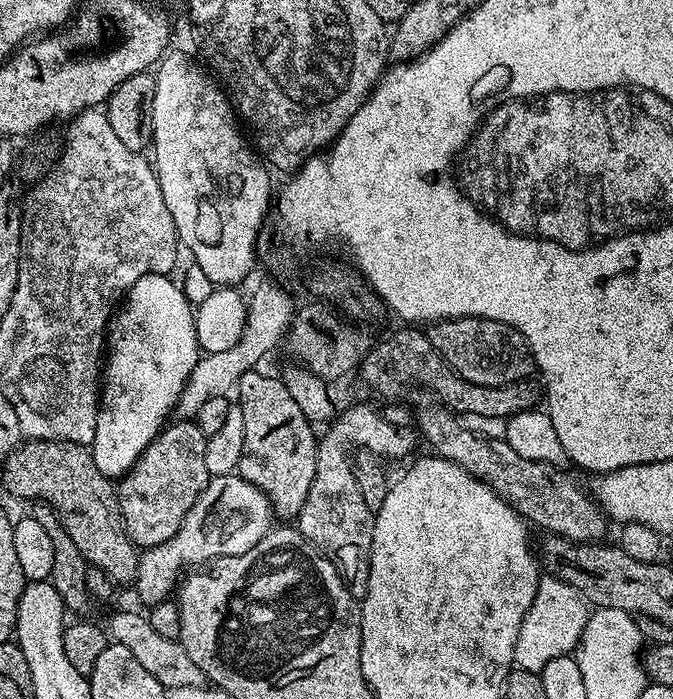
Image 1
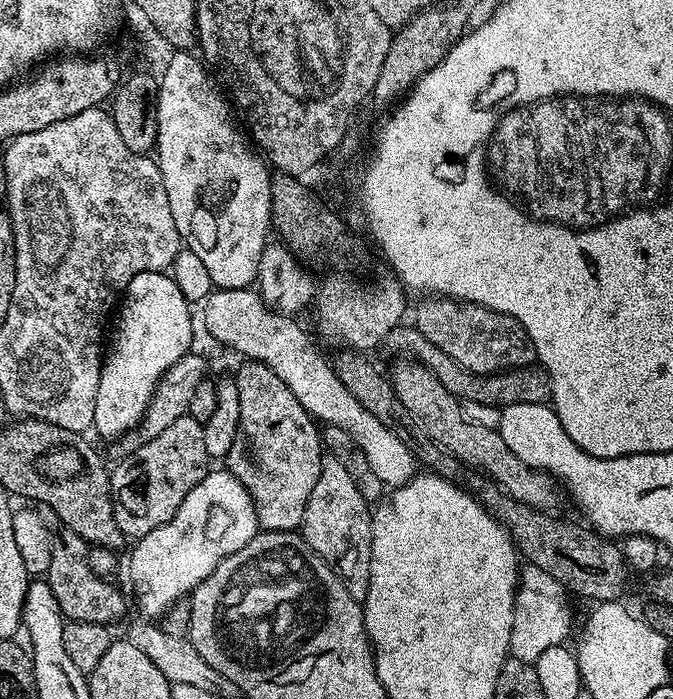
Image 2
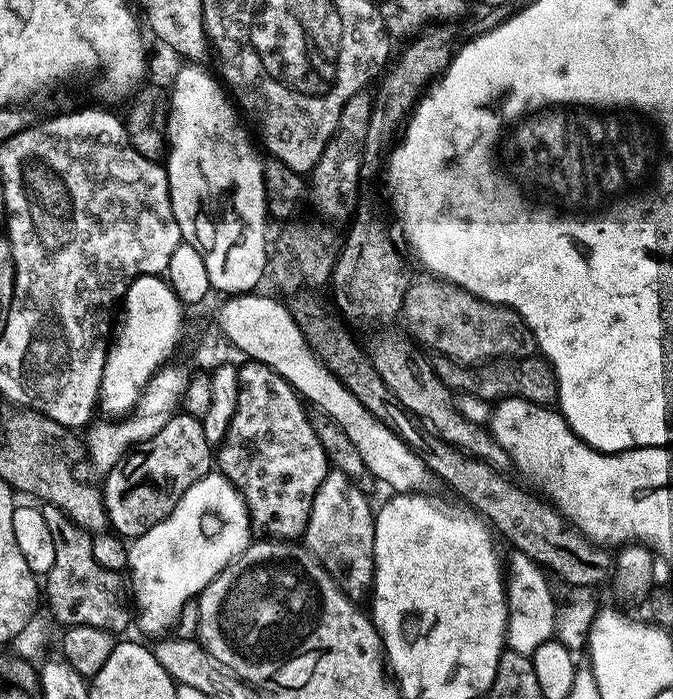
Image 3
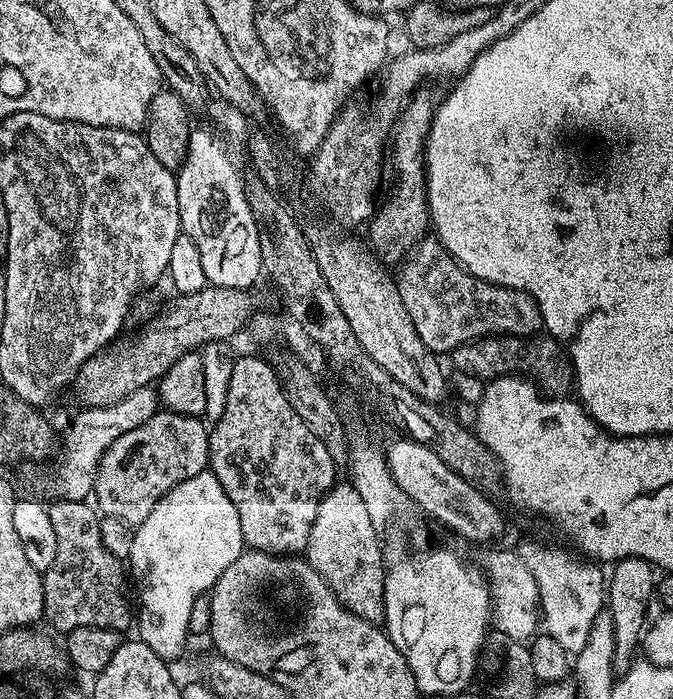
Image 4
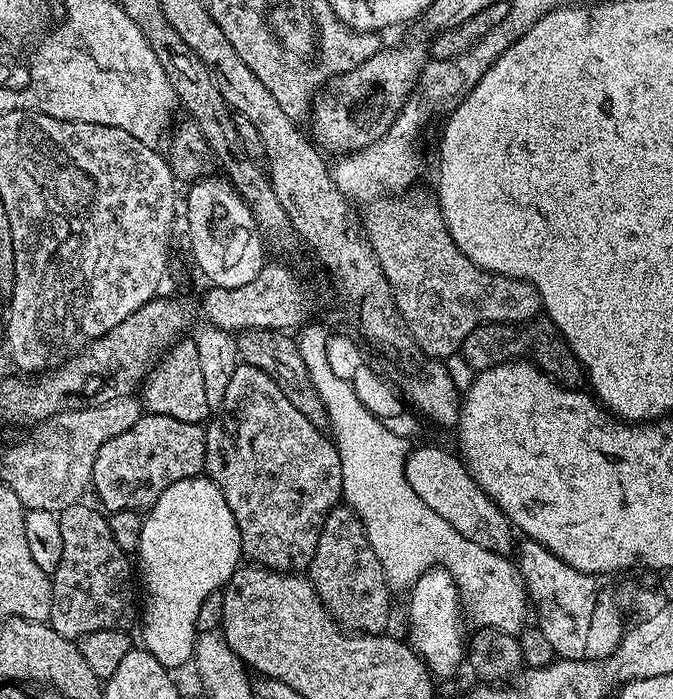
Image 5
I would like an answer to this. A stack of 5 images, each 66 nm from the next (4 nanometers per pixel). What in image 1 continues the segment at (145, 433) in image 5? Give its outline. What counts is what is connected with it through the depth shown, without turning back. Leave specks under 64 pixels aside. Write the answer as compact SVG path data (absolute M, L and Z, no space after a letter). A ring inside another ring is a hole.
M180 418L175 422L177 424L169 423L160 435L153 438L150 446L146 446L146 450L136 460L136 465L118 480L118 495L124 525L128 531L128 537L140 550L153 548L156 544L169 540L178 531L190 506L194 506L194 502L210 479L206 470L208 437L202 434L202 430L191 419Z

